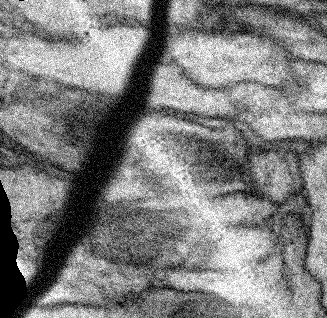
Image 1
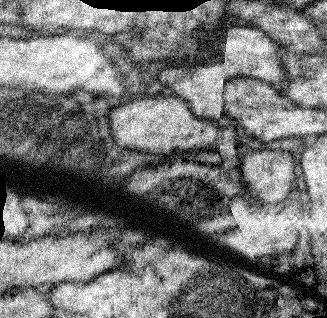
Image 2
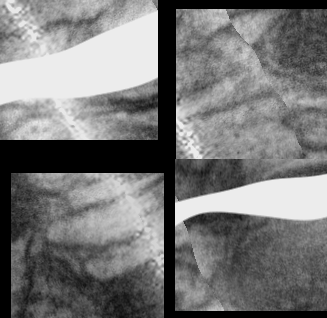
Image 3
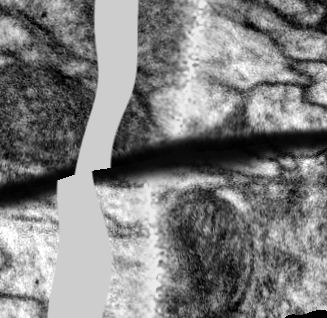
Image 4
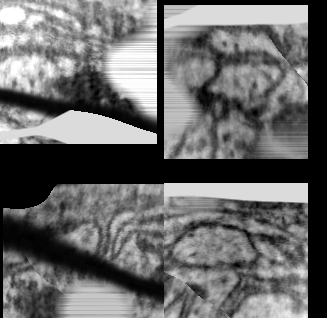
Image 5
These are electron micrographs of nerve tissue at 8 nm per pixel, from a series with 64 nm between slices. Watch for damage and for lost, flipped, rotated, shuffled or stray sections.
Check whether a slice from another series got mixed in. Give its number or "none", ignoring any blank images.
5

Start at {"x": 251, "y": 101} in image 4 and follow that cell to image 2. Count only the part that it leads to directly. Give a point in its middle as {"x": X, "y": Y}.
{"x": 264, "y": 113}

